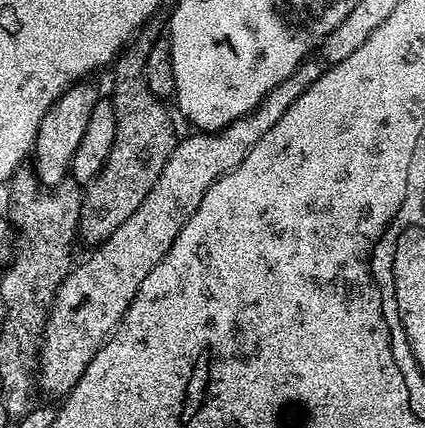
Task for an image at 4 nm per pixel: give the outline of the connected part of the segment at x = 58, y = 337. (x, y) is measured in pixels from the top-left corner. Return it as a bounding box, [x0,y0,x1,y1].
[37,58,324,398]

